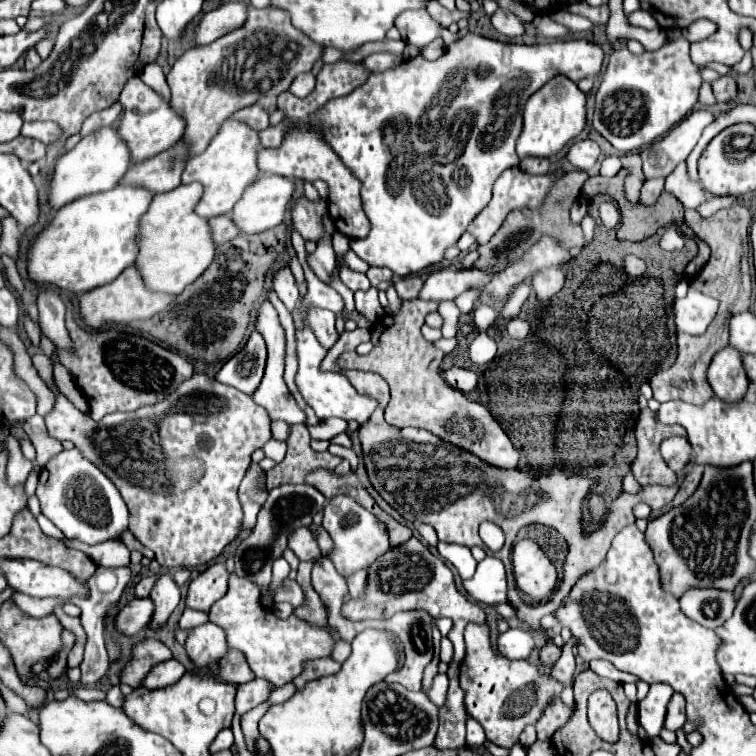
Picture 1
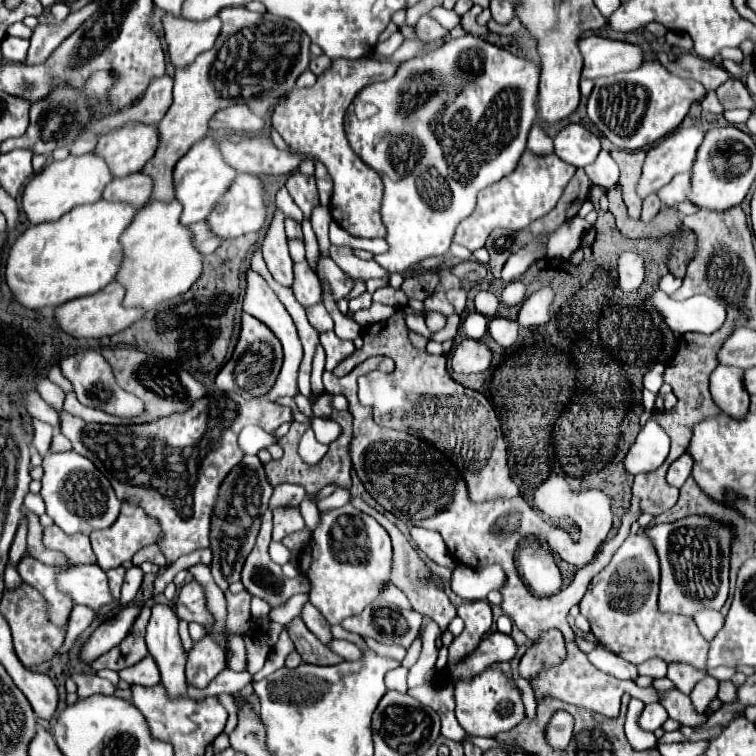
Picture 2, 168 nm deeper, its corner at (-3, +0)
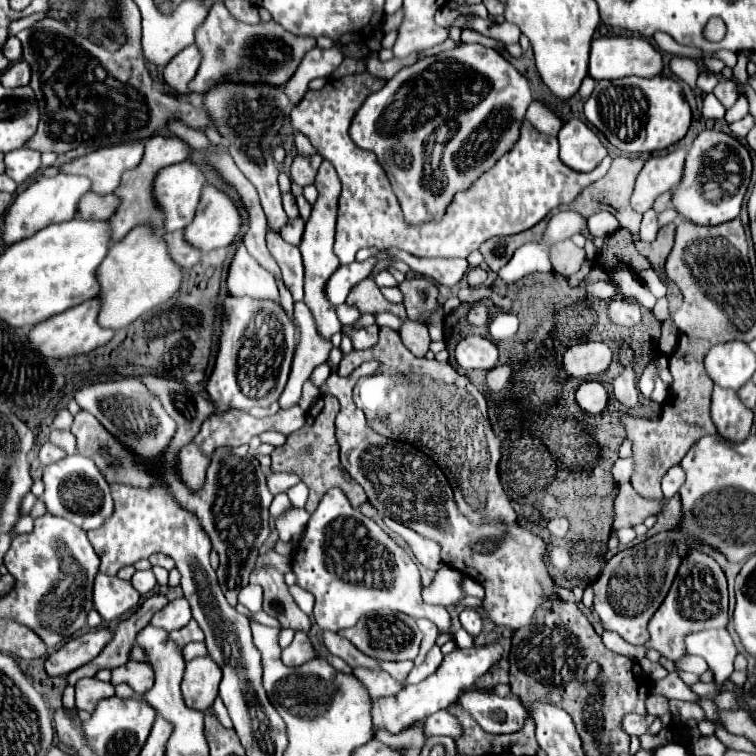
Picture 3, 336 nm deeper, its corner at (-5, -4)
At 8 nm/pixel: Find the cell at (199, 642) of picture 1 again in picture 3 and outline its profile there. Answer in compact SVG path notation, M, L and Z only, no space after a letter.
M197 657L187 663L181 681L181 693L187 707L197 711L209 711L219 693L221 669L211 657Z

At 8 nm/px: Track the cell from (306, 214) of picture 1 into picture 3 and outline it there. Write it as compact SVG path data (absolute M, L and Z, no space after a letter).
M297 155L291 165L291 181L297 185L311 185L315 181L321 155Z

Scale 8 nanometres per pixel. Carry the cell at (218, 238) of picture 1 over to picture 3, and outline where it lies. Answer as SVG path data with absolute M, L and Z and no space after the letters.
M181 231L165 233L165 239L167 239L167 247L169 247L171 259L173 259L181 269L189 269L189 267L193 267L193 265L199 261L201 251L197 251L197 249L191 247L189 243L185 243Z

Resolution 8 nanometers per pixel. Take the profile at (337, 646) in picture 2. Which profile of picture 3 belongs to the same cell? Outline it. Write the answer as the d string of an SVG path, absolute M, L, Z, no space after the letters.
M355 669L353 675L365 683L369 687L369 693L371 695L381 695L381 697L387 697L387 695L393 695L397 693L399 689L403 689L403 685L399 685L395 679L391 679L389 673L385 671L371 671L371 669Z

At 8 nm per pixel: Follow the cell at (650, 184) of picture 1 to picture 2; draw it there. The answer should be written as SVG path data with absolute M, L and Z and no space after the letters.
M647 195L647 199L643 201L643 213L641 213L641 219L643 221L651 221L661 209L661 201L657 195Z

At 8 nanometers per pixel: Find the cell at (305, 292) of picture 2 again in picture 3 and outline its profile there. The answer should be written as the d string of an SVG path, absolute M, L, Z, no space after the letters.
M267 227L267 247L273 259L277 259L277 265L281 267L283 281L287 289L291 291L295 301L303 299L303 261L299 247L293 247L281 239L277 231Z

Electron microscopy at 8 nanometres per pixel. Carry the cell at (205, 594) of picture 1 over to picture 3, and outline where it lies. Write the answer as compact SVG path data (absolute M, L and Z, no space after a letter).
M181 597L181 599L167 603L161 611L157 611L157 615L153 615L153 619L151 619L151 625L161 627L165 631L175 631L175 629L185 627L189 623L189 619L191 619L189 603Z

